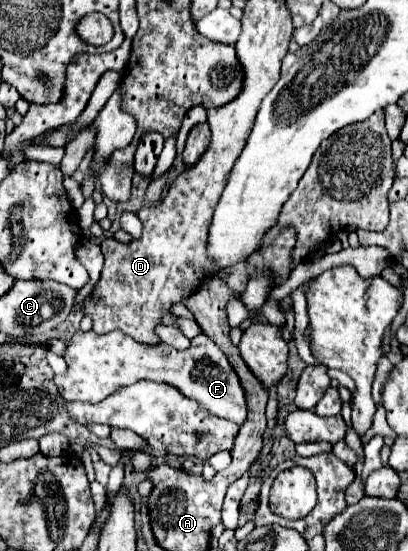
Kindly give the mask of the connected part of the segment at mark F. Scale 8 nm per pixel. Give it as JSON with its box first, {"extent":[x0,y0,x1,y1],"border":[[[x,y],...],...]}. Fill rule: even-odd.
{"extent":[53,330,247,424],"border":[[[77,330],[71,344],[67,346],[65,362],[67,372],[53,378],[63,400],[97,404],[125,386],[131,386],[139,380],[153,380],[177,388],[181,394],[197,400],[201,408],[209,410],[219,418],[227,418],[235,424],[241,424],[247,418],[245,394],[239,378],[229,366],[225,354],[221,354],[219,346],[205,334],[195,336],[191,340],[191,346],[179,352],[163,342],[153,346],[139,344],[133,338],[125,336],[121,330],[113,330],[107,334],[97,334],[95,330]]]}

